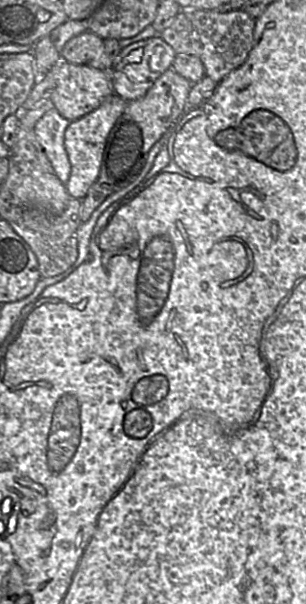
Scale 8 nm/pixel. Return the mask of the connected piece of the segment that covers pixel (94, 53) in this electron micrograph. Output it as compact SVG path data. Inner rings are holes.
M89 31L68 40L60 52L60 57L70 64L106 70L103 39Z

